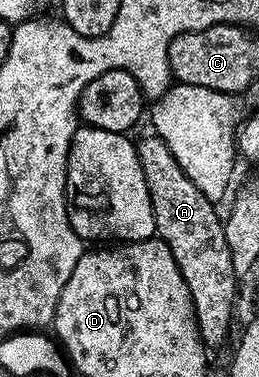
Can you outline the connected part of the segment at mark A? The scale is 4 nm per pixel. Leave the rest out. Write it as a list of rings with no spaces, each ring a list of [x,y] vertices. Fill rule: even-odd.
[[[148,134],[143,141],[138,141],[139,161],[141,170],[145,174],[145,182],[149,186],[149,198],[153,202],[153,218],[158,239],[163,240],[173,250],[173,258],[189,286],[191,301],[195,306],[195,320],[199,323],[199,334],[203,337],[203,343],[208,349],[219,348],[231,336],[231,319],[235,316],[235,295],[239,292],[240,281],[233,270],[233,258],[230,254],[229,243],[226,241],[224,221],[219,218],[216,205],[177,166],[177,158],[169,154],[169,146],[160,136]]]

